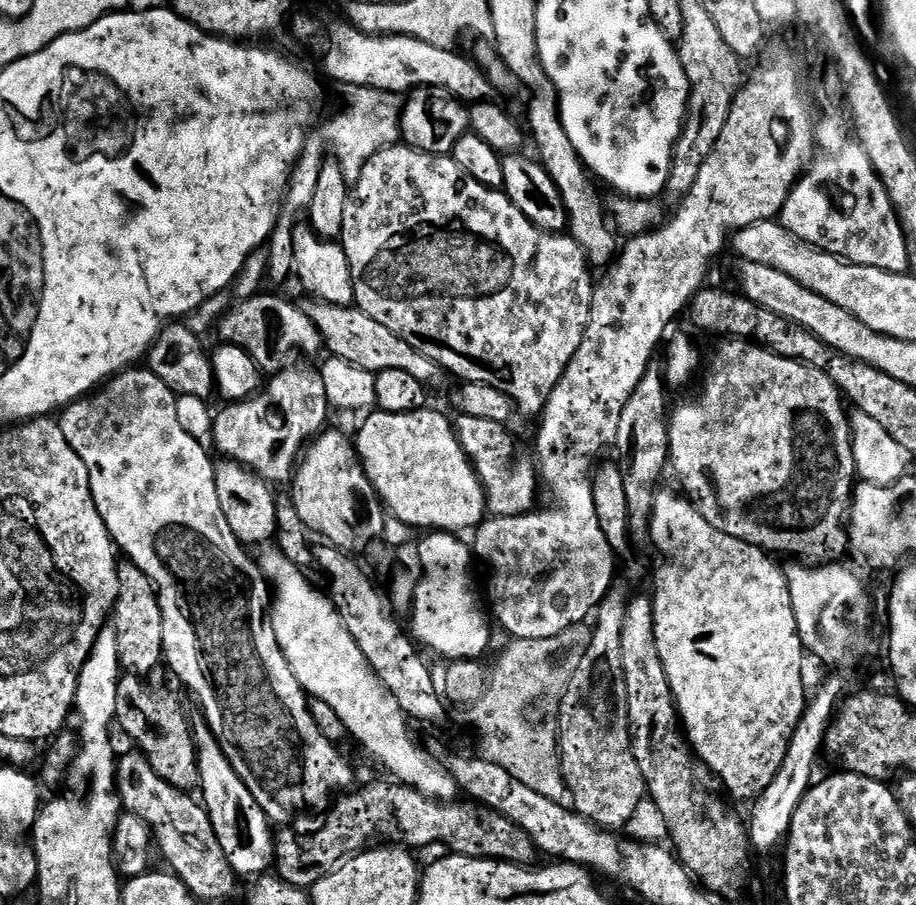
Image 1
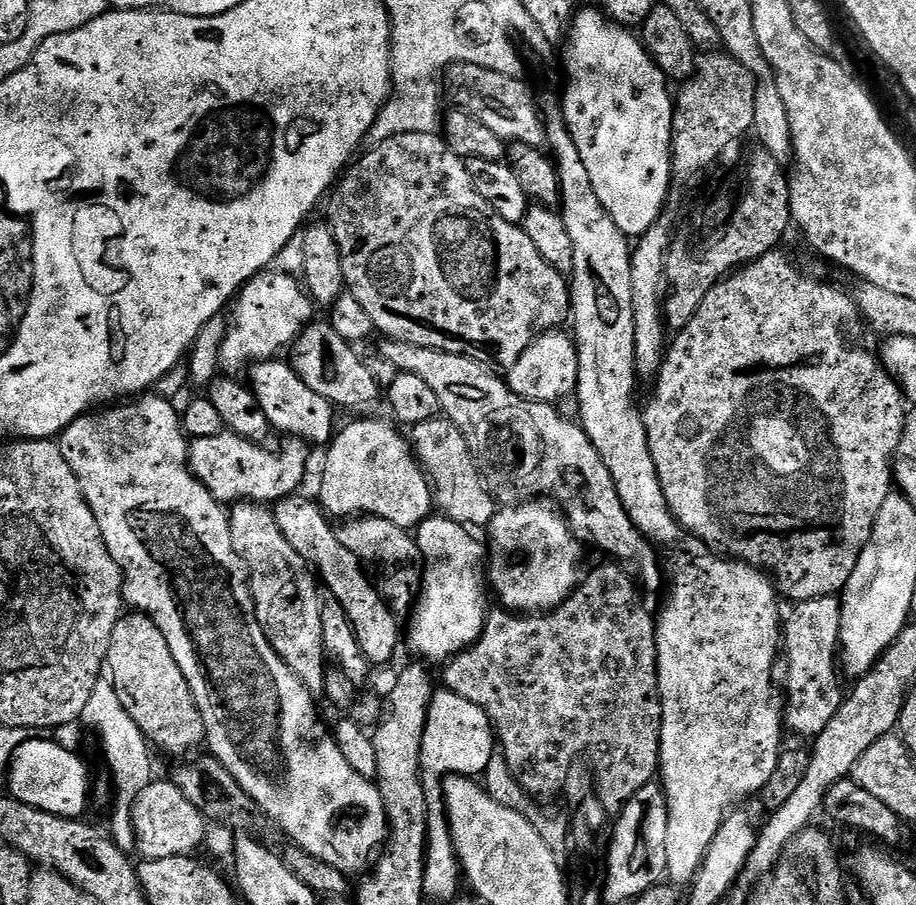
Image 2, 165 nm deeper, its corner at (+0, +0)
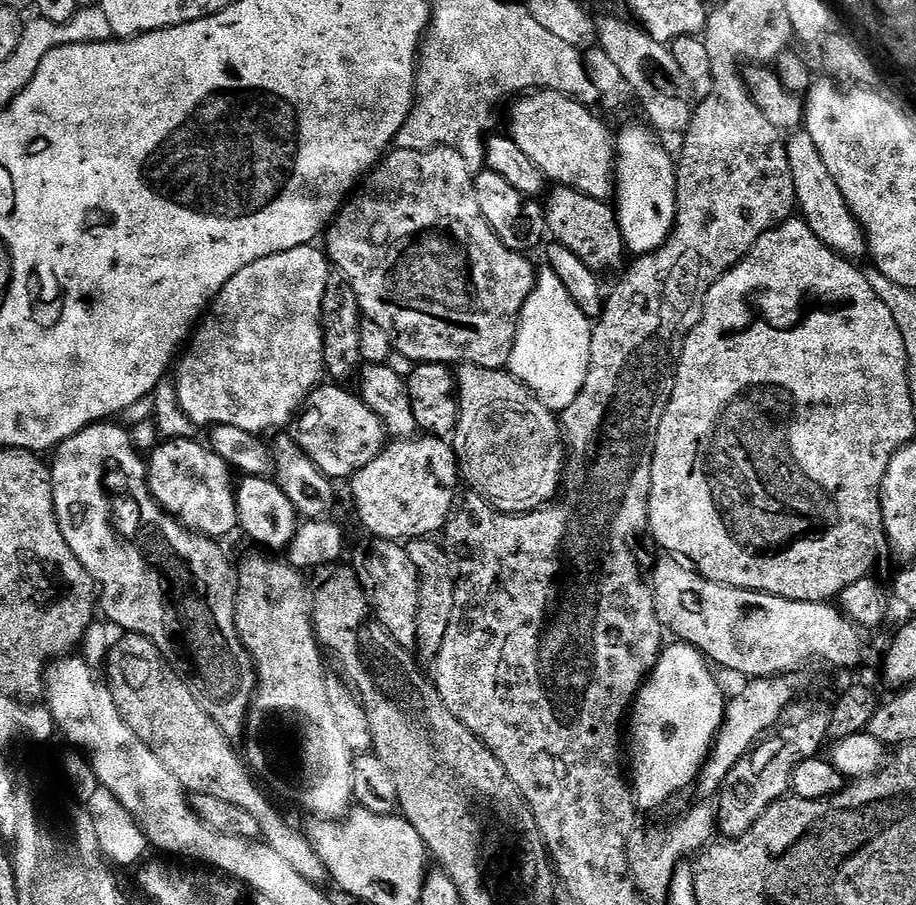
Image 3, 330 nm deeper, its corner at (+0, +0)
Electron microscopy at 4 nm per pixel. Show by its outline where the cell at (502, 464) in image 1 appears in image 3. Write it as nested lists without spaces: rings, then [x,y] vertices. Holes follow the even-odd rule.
[[[424,434],[411,440],[392,440],[370,466],[362,466],[350,477],[350,484],[360,524],[372,538],[407,542],[443,533],[457,511],[456,491],[460,484],[462,488],[462,477],[451,443]]]

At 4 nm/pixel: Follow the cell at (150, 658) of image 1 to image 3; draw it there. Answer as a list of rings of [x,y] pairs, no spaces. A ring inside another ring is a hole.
[[[135,634],[121,637],[108,656],[106,683],[126,726],[130,726],[130,730],[134,730],[134,734],[158,754],[162,766],[178,778],[185,793],[218,798],[221,802],[230,802],[230,806],[246,810],[246,814],[258,821],[260,839],[270,846],[270,850],[276,851],[301,878],[306,878],[306,882],[327,885],[330,877],[326,862],[318,858],[318,850],[314,850],[301,829],[299,832],[268,801],[269,793],[254,779],[241,753],[240,756],[236,753],[232,745],[235,743],[220,729],[218,722],[206,714],[188,683],[161,654],[155,642]]]

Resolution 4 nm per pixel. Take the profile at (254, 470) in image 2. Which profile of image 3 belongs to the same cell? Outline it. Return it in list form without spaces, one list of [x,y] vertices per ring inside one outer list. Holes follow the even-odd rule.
[[[164,440],[147,457],[148,485],[152,497],[175,520],[201,536],[221,538],[237,531],[240,519],[236,509],[233,469],[207,443],[195,440]]]

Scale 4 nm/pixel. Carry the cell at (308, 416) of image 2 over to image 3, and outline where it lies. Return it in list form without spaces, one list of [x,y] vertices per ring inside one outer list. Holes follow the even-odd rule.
[[[324,382],[308,395],[308,403],[304,405],[298,416],[300,432],[295,433],[298,443],[306,450],[306,454],[333,481],[350,478],[362,466],[370,466],[374,458],[386,446],[386,429],[384,423],[366,406],[355,391],[347,392],[347,387],[336,382]]]

